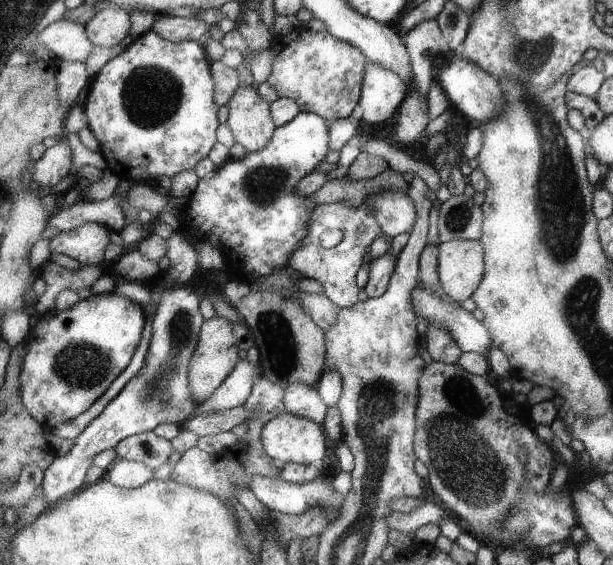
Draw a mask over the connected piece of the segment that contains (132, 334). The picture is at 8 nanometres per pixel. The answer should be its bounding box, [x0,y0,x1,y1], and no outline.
[23,293,147,430]

